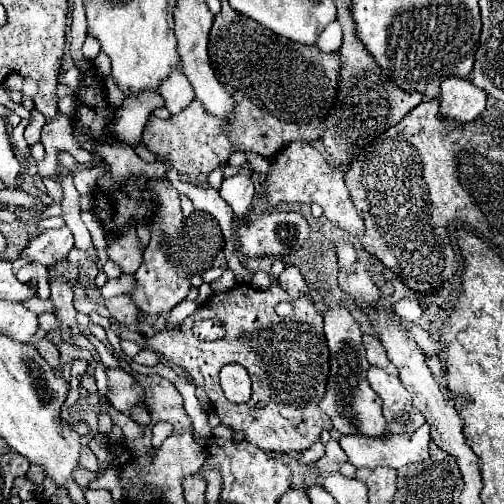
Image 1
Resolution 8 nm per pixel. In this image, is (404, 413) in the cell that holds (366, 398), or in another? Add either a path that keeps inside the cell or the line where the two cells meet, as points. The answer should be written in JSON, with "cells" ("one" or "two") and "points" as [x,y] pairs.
{"cells":"two","points":[[370,366],[367,372],[367,380],[371,388],[382,400],[382,411],[391,436]]}

